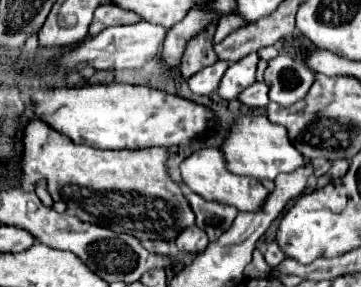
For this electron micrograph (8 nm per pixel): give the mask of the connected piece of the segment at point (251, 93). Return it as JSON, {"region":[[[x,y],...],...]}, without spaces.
{"region":[[[254,82],[238,96],[238,100],[246,106],[268,106],[268,88],[264,82]]]}

